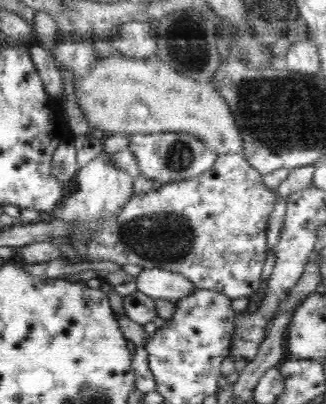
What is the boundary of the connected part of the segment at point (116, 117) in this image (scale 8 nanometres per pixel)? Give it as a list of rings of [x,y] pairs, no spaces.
[[[111,54],[106,59],[100,58],[91,64],[92,70],[83,79],[75,80],[77,100],[89,126],[104,139],[117,133],[123,135],[154,134],[159,132],[185,132],[201,140],[201,143],[219,157],[241,154],[244,143],[221,92],[214,86],[214,80],[200,82],[188,74],[174,70],[159,56],[146,59],[132,59],[121,54]]]

